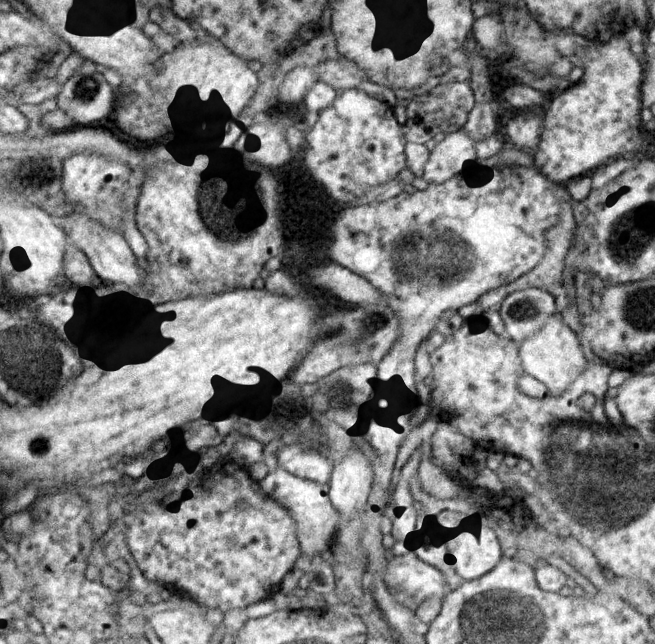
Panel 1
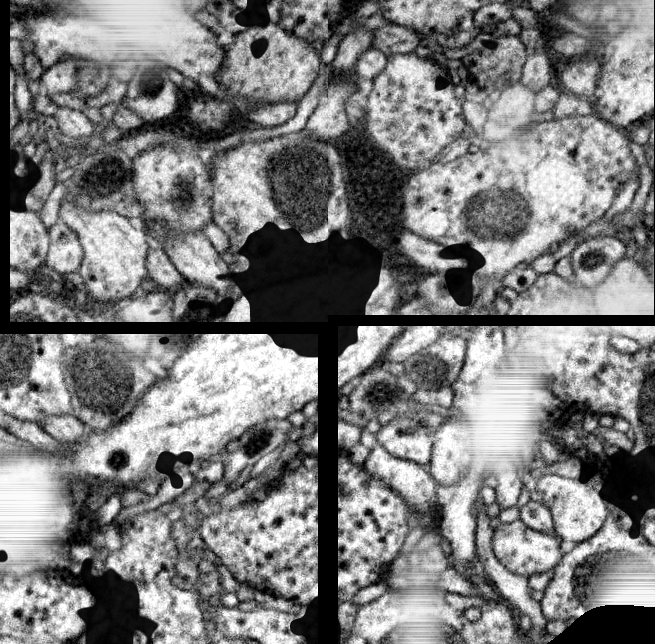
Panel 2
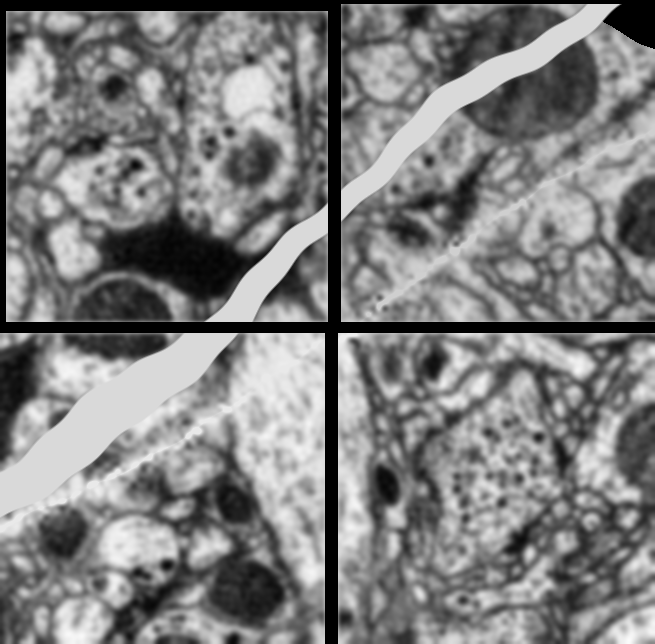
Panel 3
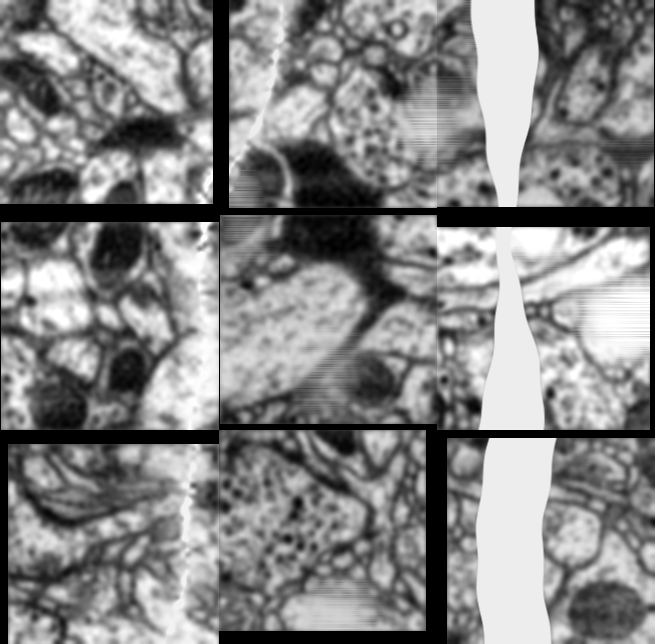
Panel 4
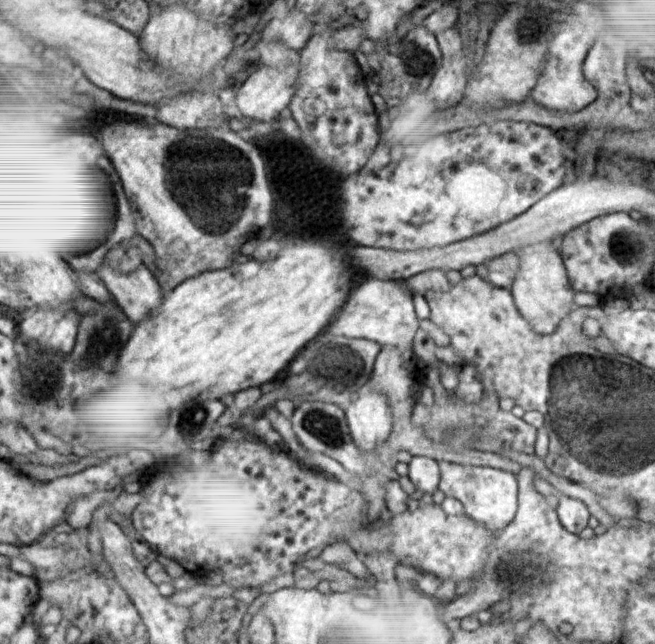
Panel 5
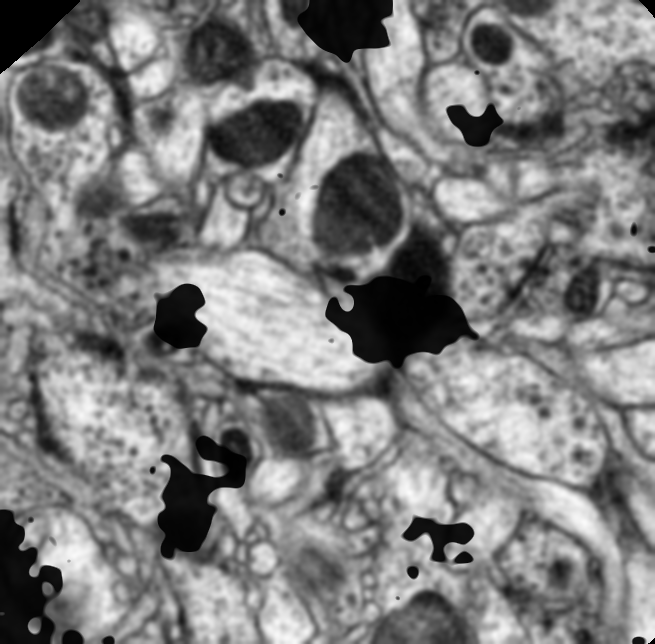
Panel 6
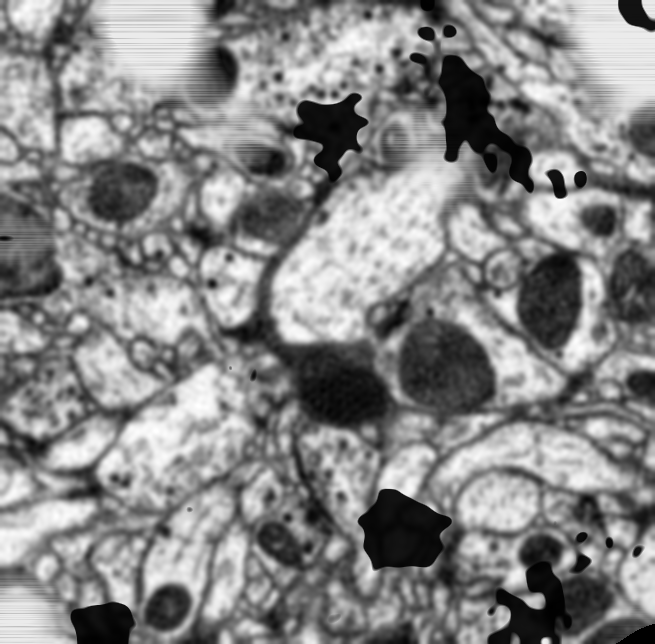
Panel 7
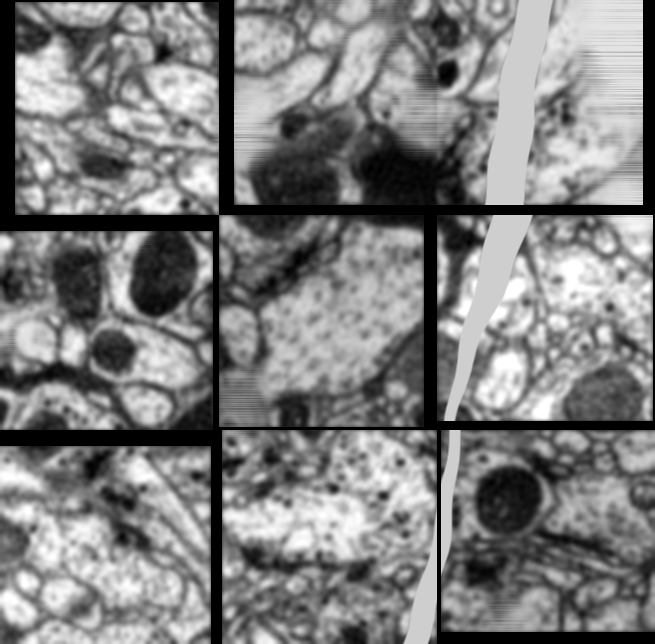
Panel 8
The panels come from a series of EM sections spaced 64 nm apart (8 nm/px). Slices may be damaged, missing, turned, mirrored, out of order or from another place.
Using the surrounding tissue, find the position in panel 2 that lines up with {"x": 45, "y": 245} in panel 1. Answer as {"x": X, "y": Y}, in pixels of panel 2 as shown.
{"x": 124, "y": 246}

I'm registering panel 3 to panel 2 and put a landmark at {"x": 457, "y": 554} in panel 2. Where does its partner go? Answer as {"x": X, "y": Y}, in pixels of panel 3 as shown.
{"x": 569, "y": 369}

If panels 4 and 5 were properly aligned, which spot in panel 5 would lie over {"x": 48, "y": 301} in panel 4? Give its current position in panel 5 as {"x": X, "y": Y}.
{"x": 20, "y": 271}

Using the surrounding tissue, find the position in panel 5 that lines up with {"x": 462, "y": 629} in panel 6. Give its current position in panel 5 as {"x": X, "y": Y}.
{"x": 603, "y": 359}

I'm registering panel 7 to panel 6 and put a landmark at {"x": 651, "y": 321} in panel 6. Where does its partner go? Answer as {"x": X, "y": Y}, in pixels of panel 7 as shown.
{"x": 222, "y": 593}

